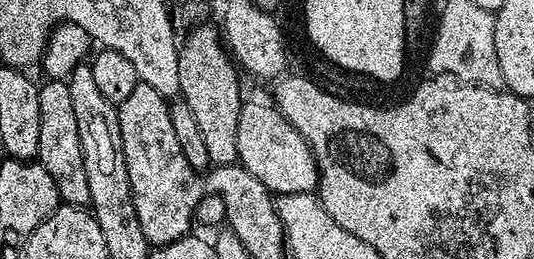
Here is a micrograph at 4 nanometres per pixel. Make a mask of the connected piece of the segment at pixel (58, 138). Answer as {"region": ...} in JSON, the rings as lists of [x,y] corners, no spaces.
{"region":[[[47,80],[39,86],[41,100],[41,144],[38,161],[53,176],[53,184],[57,184],[60,199],[69,206],[90,207],[89,179],[85,176],[85,156],[81,152],[81,132],[77,128],[77,119],[73,117],[73,99],[69,97],[66,81]]]}

